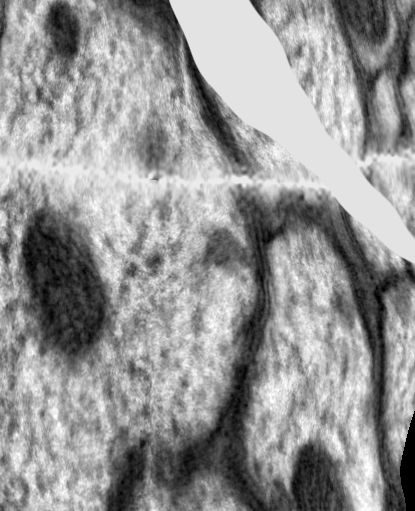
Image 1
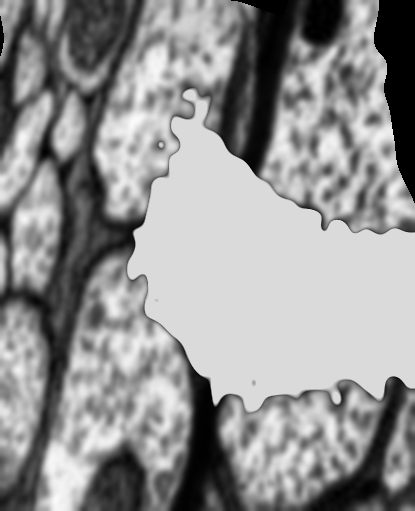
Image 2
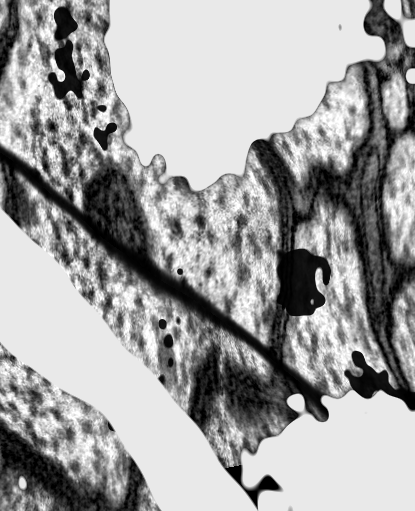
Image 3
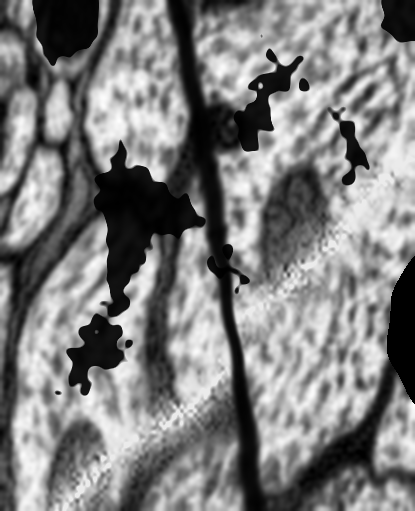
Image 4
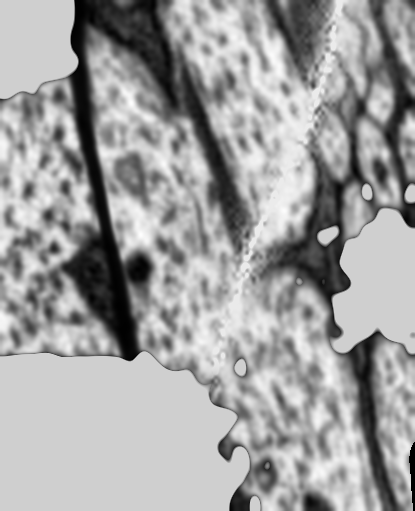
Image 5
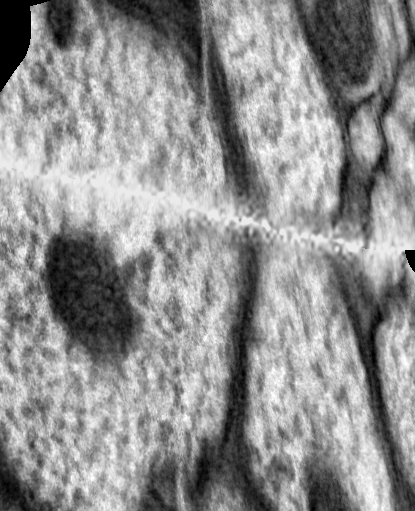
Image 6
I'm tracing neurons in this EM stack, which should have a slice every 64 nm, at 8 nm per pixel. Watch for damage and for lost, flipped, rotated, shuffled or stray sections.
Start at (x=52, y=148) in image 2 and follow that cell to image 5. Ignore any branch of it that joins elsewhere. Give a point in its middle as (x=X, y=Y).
(x=334, y=146)

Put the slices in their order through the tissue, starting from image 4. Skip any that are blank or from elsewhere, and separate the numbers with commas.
4, 3, 1, 2, 6, 5

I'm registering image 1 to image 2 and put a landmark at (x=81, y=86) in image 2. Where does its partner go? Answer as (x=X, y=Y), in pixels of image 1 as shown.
(x=374, y=71)

